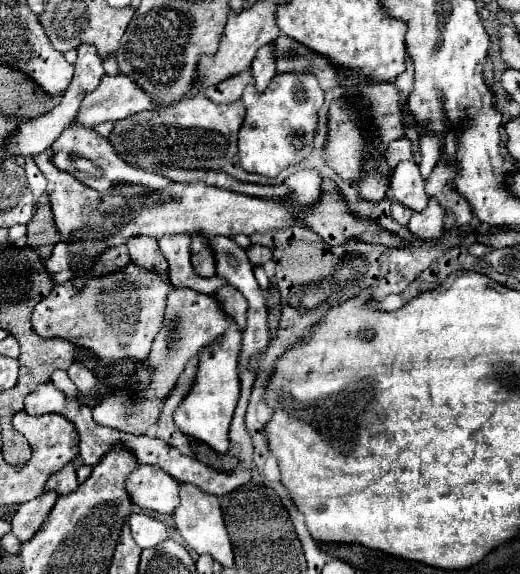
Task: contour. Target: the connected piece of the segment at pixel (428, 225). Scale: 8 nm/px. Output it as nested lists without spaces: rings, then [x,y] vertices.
[[[428,200],[428,208],[410,218],[408,230],[414,236],[426,238],[426,240],[432,240],[432,238],[436,240],[442,234],[446,234],[446,238],[450,238],[454,232],[446,232],[444,218],[446,218],[446,208],[442,208],[442,204],[438,204],[438,200]]]

